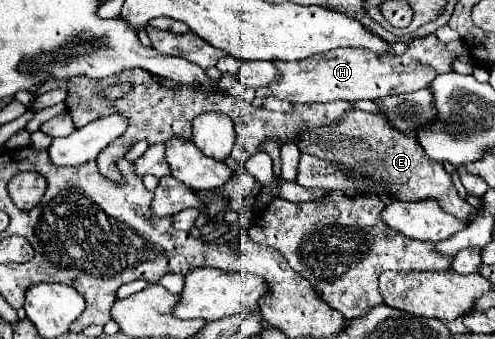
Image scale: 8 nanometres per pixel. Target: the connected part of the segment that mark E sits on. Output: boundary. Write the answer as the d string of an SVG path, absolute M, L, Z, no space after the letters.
M350 110L348 114L344 114L344 118L340 118L338 124L304 132L300 136L298 148L300 152L308 152L322 160L338 160L340 166L352 170L352 174L364 176L380 186L380 192L384 192L384 196L392 200L436 200L440 202L442 210L460 218L464 224L470 224L470 218L476 212L476 208L472 208L466 200L458 196L452 174L444 170L444 164L432 160L424 152L416 136L400 134L398 130L388 126L386 118L380 118L380 114Z

